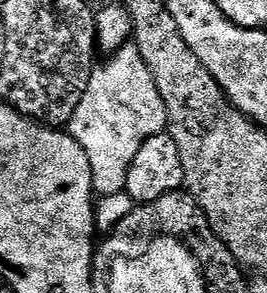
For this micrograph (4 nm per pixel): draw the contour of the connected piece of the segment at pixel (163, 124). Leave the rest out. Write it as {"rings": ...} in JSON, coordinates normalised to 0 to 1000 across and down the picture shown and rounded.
{"rings":[[[479,143],[434,177],[412,181],[401,205],[367,222],[333,266],[333,294],[318,294],[318,321],[273,389],[258,447],[266,468],[318,512],[341,570],[341,618],[356,638],[356,669],[404,669],[464,652],[476,635],[483,567],[498,567],[498,539],[513,539],[513,512],[543,498],[558,471],[599,461],[625,437],[625,379],[618,348],[588,307],[588,280],[573,280],[573,253],[558,253],[558,225],[543,225],[543,198],[528,198],[528,171],[498,143]]]}

